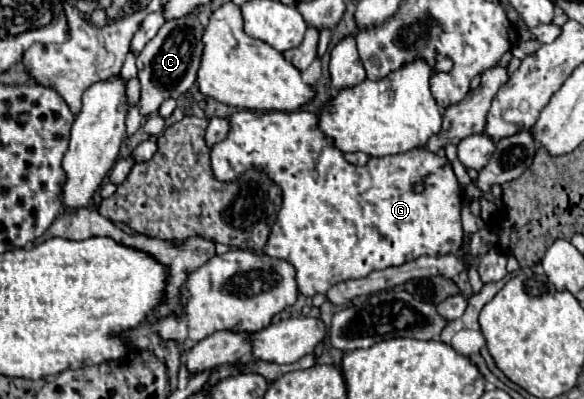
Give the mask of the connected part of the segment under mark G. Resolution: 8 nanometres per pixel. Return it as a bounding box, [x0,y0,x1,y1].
[212,110,464,298]

